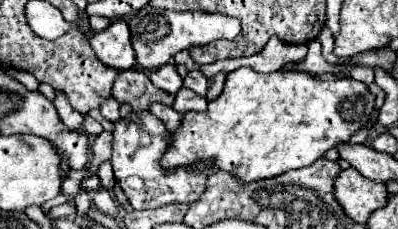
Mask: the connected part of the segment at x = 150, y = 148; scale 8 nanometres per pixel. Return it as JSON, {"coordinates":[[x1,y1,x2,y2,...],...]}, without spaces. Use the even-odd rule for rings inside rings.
{"coordinates":[[132,112,126,118,118,120,112,136,114,136,114,142,112,142,114,176,132,208,148,210,148,208,158,208,172,202,192,204,204,192,206,180,210,176,208,168,212,160,200,160,200,164,194,164,190,168,176,168,176,172,166,172,160,160,164,152,168,150,172,136,164,128,164,122,152,116,150,112,140,112,140,114]]}

